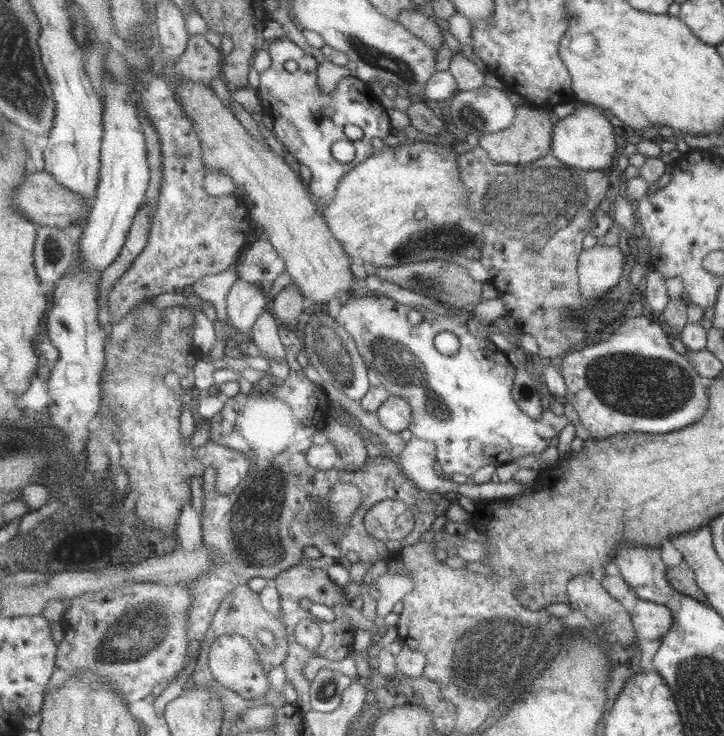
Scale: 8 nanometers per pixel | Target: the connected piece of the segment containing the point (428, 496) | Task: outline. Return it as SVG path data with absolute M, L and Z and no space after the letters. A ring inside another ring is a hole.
M285 326L279 327L279 334L283 344L286 346L290 361L289 378L279 378L268 374L259 381L253 383L252 389L246 394L237 394L234 397L224 399L224 407L220 412L210 418L210 440L217 444L227 446L233 450L245 453L251 460L251 470L249 474L235 487L231 494L219 494L217 492L217 470L209 468L205 472L204 493L204 518L202 519L204 540L216 554L216 565L201 578L189 583L193 596L193 605L189 609L189 656L197 656L203 646L207 634L216 618L221 604L229 594L241 585L247 584L251 578L261 577L269 581L274 581L284 570L303 562L303 548L305 546L317 547L322 556L329 557L335 561L341 556L347 556L347 552L354 552L358 555L360 562L370 562L377 564L379 560L396 559L398 553L405 544L417 544L427 530L433 528L433 522L439 513L425 512L417 508L417 503L421 498L425 500L435 500L437 493L423 490L419 486L413 485L413 481L406 477L405 471L399 462L393 462L385 455L379 456L373 463L367 463L361 470L344 471L337 468L333 473L313 468L308 463L308 452L313 444L313 436L319 432L319 426L315 422L323 422L327 406L323 400L329 400L326 391L318 384L315 384L305 371L309 361L305 354L301 338L295 334L295 328ZM337 481L352 482L356 484L363 493L364 501L359 510L354 514L347 534L340 534L338 540L332 540L328 536L331 529L319 531L325 524L321 518L329 514L325 513L328 503L328 492ZM387 499L402 500L408 504L416 516L416 527L411 536L405 542L383 541L369 534L365 526L365 515L367 511L378 502Z

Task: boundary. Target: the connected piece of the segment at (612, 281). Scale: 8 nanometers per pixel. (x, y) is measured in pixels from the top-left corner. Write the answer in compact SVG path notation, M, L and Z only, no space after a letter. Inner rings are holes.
M594 244L587 250L582 250L576 263L576 273L578 274L578 285L583 299L599 299L608 288L615 286L619 277L623 274L623 254L617 245L607 246Z

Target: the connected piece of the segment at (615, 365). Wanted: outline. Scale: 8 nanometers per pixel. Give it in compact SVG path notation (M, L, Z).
M643 311L635 314L635 316L631 314L607 339L597 343L583 343L561 356L562 363L559 371L566 384L566 393L561 401L571 404L571 407L577 411L580 423L589 431L591 438L605 439L613 435L621 435L622 433L665 434L672 430L679 430L692 422L697 422L698 418L701 418L701 415L705 414L705 408L707 408L706 381L696 373L695 367L687 357L685 358L685 356L681 356L673 351L671 341L672 338L659 327L654 317L648 314L648 312Z

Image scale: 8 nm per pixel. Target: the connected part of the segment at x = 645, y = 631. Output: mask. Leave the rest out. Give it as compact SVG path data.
M637 599L629 611L629 620L631 620L637 640L657 640L667 635L667 631L671 629L672 616L665 606Z

